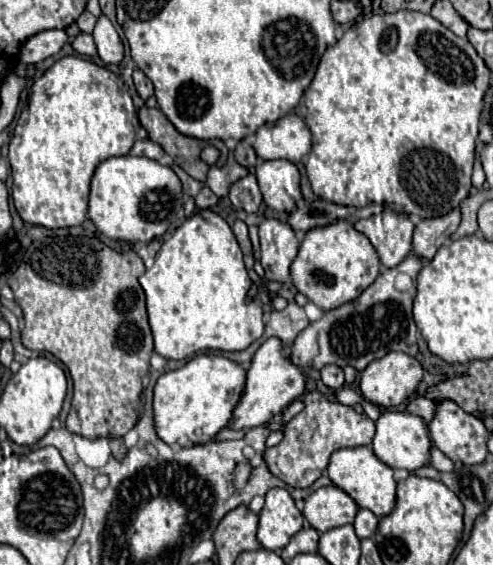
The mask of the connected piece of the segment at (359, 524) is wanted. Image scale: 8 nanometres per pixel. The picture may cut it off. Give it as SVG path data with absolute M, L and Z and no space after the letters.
M361 508L361 510L357 512L357 516L355 516L355 522L353 522L357 536L359 536L361 540L363 540L363 538L371 538L373 532L375 532L375 528L377 528L377 522L379 522L379 518L377 518L371 510Z

